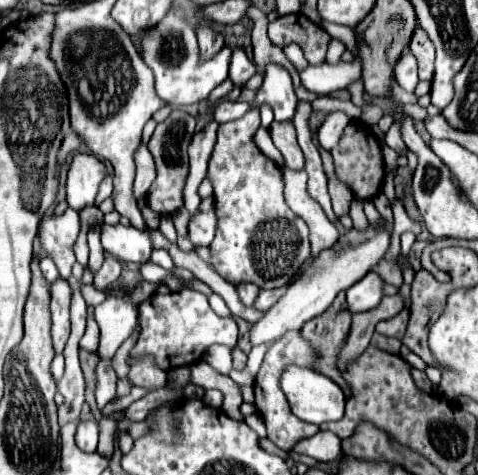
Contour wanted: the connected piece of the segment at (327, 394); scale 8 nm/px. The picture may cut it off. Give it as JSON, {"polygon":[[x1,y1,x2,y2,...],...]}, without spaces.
{"polygon":[[291,366,283,372,281,378,281,388,289,400,291,412,301,418,303,422,309,424,323,424,323,422,337,422,343,418,345,412,345,394,341,390,341,386,337,386,337,382,331,382,329,376,311,370,311,368,299,368,299,366]]}

